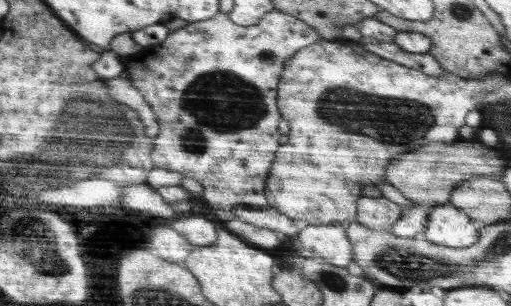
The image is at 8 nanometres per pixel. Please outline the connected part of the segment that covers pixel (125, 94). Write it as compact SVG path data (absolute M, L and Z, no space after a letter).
M123 77L110 79L108 91L112 97L127 106L134 108L147 125L147 134L151 138L159 136L159 119L155 109L146 101L145 95L130 80Z

